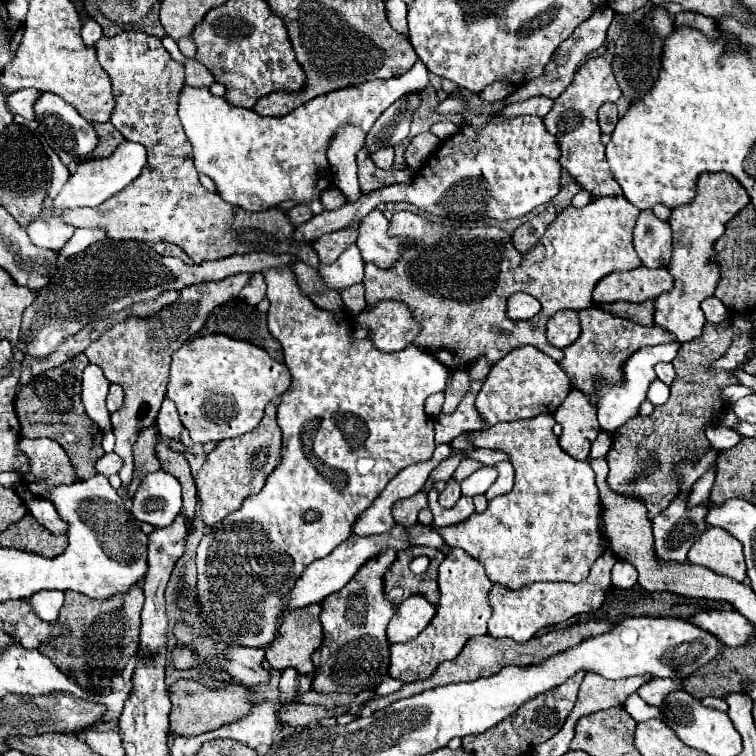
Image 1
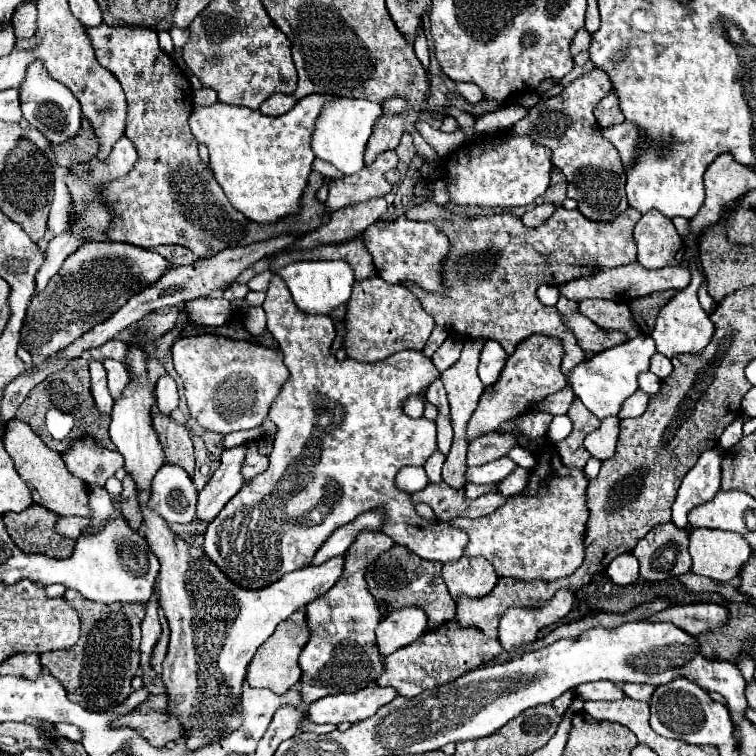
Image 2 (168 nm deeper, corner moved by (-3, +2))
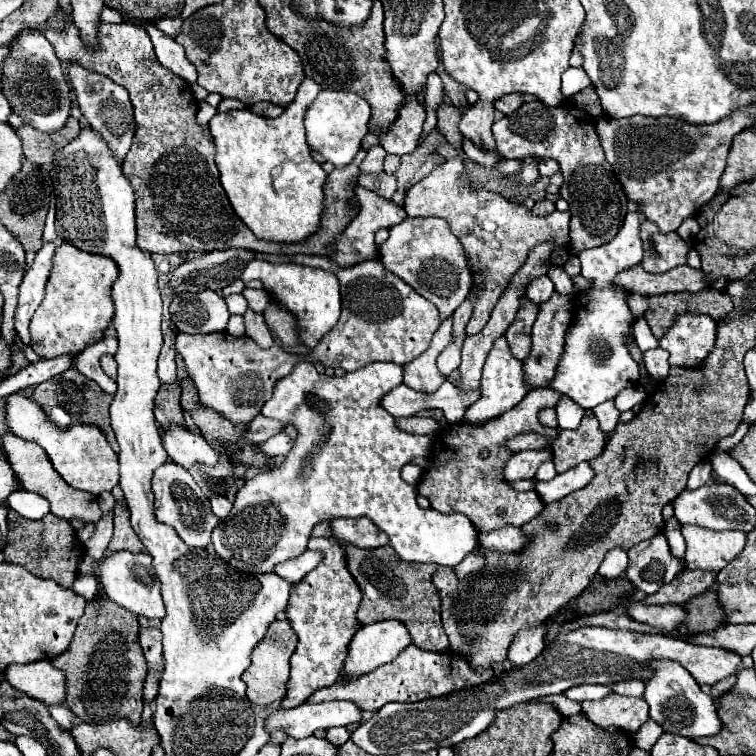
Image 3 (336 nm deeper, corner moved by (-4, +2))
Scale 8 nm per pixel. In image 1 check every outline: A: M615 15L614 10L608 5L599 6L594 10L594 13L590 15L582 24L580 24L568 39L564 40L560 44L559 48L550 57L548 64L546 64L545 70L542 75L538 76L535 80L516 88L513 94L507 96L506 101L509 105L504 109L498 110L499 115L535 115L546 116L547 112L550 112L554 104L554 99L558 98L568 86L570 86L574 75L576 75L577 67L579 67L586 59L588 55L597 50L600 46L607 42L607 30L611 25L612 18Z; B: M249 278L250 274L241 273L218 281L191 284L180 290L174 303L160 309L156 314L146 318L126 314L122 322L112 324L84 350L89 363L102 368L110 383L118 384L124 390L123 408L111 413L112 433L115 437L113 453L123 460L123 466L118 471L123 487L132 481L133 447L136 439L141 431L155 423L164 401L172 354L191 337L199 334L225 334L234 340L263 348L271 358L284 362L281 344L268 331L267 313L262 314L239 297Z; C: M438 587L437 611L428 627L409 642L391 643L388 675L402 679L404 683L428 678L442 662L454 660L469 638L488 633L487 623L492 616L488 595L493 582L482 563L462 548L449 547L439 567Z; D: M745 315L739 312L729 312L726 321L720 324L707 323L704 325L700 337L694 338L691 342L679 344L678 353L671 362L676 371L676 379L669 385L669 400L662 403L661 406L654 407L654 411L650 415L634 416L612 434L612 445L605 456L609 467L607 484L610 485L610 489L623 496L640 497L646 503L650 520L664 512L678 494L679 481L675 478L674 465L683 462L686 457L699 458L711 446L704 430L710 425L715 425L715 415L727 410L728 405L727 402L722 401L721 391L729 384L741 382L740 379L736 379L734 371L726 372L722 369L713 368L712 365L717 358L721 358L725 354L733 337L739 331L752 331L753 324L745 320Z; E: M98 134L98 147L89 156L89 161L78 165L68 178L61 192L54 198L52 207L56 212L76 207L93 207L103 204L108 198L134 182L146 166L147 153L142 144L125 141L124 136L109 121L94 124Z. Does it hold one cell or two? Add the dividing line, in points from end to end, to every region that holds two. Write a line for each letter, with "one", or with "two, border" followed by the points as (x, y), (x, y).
A: two, border (553, 99), (545, 95), (532, 95), (509, 103)
B: two, border (238, 297), (218, 305), (207, 316), (200, 330), (201, 333)
C: one
D: one
E: two, border (124, 140), (111, 154), (105, 157), (89, 159)

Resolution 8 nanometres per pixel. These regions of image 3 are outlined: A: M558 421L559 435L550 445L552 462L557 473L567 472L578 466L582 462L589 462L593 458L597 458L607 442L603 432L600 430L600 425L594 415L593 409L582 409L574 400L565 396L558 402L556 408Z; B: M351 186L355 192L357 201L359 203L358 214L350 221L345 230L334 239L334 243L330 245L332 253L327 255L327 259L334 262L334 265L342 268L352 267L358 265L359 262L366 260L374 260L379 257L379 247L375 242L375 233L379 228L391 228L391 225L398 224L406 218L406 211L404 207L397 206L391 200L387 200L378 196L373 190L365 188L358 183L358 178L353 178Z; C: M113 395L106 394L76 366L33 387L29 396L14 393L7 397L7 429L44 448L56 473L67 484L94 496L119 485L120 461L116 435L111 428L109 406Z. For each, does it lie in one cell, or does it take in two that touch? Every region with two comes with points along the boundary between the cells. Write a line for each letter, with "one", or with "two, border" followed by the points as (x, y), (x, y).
A: two, border (585, 409), (579, 424), (574, 429), (561, 429), (559, 431)
B: one
C: two, border (28, 397), (61, 428), (74, 423), (94, 425), (117, 452)

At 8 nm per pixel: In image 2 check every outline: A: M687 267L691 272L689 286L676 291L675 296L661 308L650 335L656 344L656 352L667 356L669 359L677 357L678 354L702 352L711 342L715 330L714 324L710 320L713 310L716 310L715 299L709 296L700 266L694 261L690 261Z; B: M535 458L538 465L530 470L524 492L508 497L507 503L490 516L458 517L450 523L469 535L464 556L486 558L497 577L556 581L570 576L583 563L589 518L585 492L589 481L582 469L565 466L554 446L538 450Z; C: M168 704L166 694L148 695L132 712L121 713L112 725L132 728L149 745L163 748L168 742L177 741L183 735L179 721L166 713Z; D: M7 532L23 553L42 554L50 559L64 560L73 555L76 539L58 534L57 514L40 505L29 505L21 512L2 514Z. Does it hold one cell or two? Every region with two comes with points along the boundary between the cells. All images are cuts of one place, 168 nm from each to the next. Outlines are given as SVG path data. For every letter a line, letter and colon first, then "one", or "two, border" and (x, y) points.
A: two, border (703, 285), (697, 290), (697, 298), (701, 307), (709, 315)
B: one
C: one
D: one

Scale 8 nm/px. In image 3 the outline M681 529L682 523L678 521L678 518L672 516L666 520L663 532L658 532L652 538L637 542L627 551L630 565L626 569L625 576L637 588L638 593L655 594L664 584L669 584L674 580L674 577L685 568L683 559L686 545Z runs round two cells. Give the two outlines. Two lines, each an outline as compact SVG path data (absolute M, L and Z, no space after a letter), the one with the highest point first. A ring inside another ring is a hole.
M672 516L666 520L663 533L666 536L668 545L670 545L672 555L676 556L676 558L684 559L686 545L681 529L682 523L678 521L678 518Z
M663 532L637 542L627 552L630 565L625 576L642 595L655 594L685 568L683 559L672 555Z

